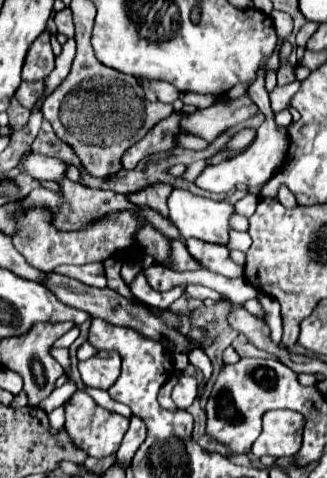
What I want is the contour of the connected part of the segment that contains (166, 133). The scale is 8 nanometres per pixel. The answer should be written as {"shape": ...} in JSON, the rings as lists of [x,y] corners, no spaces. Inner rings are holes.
{"shape":[[[176,116],[164,118],[162,122],[158,122],[158,126],[152,126],[140,142],[136,142],[134,146],[130,146],[130,150],[126,150],[126,154],[122,156],[124,168],[126,170],[134,168],[142,158],[146,158],[150,154],[172,150],[174,134],[178,134],[178,118]]]}

